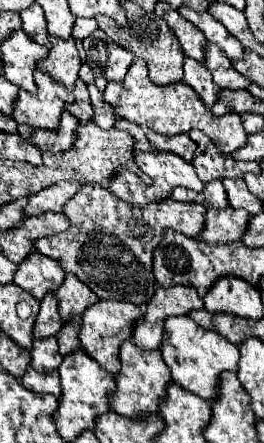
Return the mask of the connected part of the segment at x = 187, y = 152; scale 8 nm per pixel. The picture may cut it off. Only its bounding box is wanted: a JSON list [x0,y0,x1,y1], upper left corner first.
[145,130,197,162]

